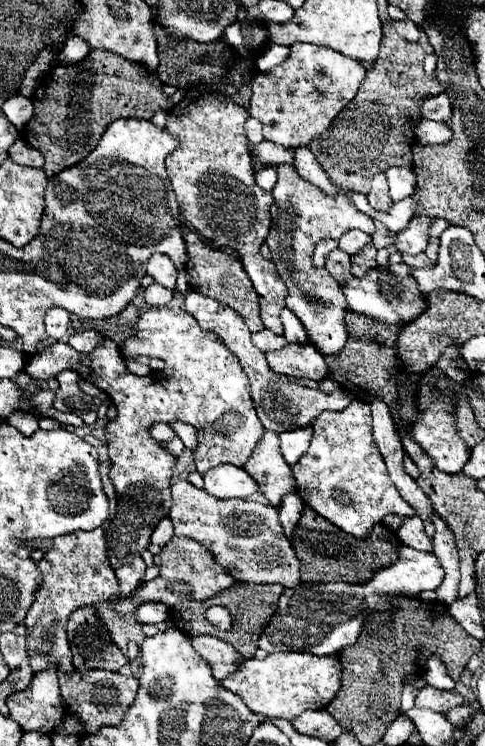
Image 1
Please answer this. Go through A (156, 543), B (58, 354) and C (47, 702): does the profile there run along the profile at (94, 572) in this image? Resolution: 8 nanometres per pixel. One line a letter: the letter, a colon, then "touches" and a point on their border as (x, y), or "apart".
A: apart
B: touches (115, 577)
C: touches (47, 668)

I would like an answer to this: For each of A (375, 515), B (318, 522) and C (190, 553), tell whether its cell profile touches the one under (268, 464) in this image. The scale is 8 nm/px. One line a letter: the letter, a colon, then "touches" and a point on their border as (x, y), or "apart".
A: touches (294, 479)
B: apart
C: apart

